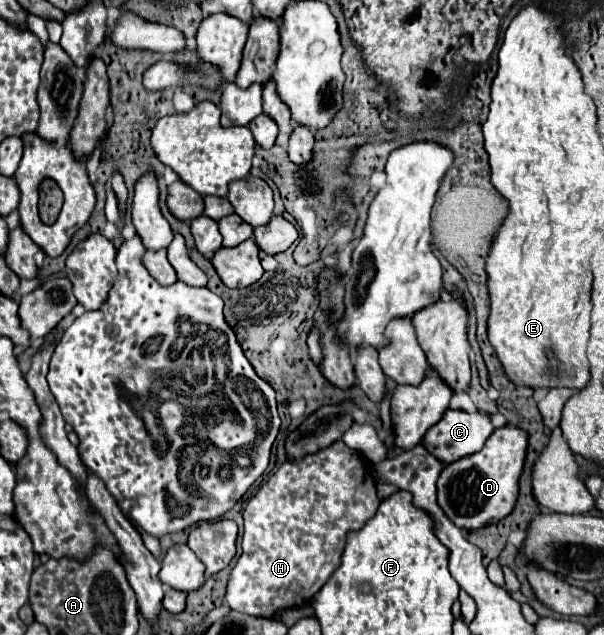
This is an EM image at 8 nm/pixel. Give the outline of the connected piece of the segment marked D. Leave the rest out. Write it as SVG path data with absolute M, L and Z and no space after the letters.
M502 426L492 432L480 452L464 456L444 466L438 478L438 504L444 514L466 530L476 530L506 518L518 498L518 482L528 450L528 434L514 426Z

